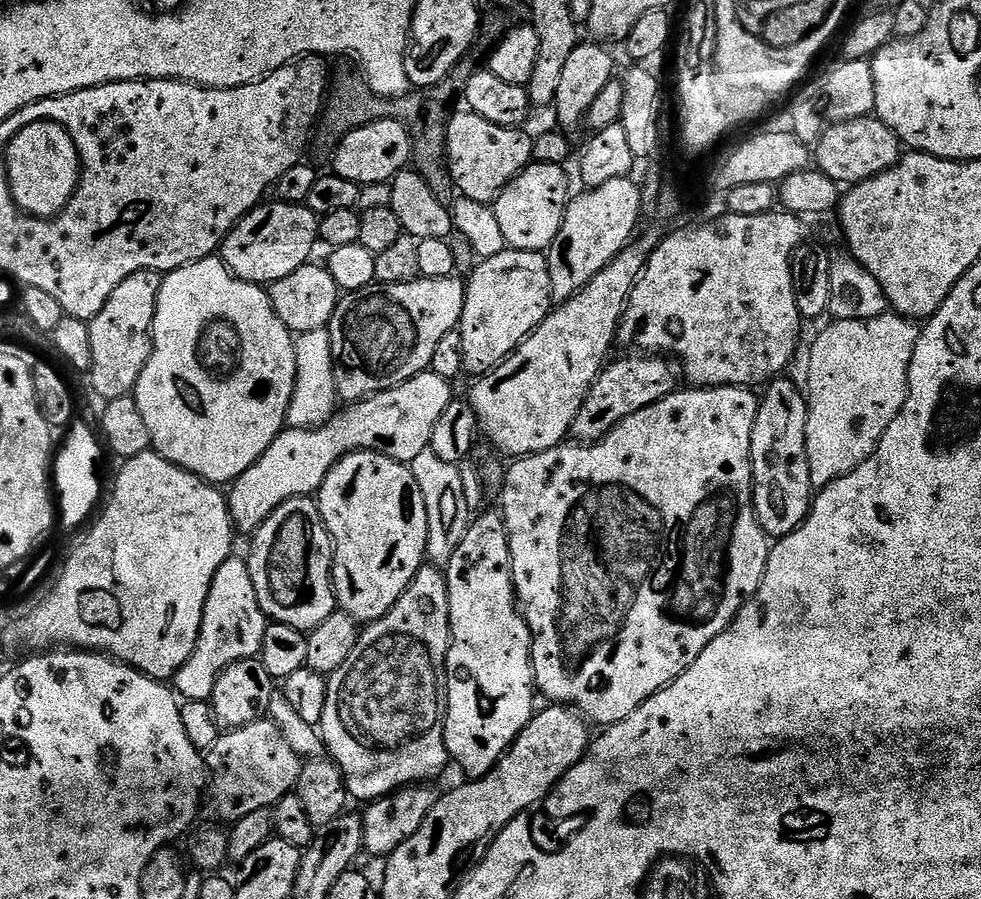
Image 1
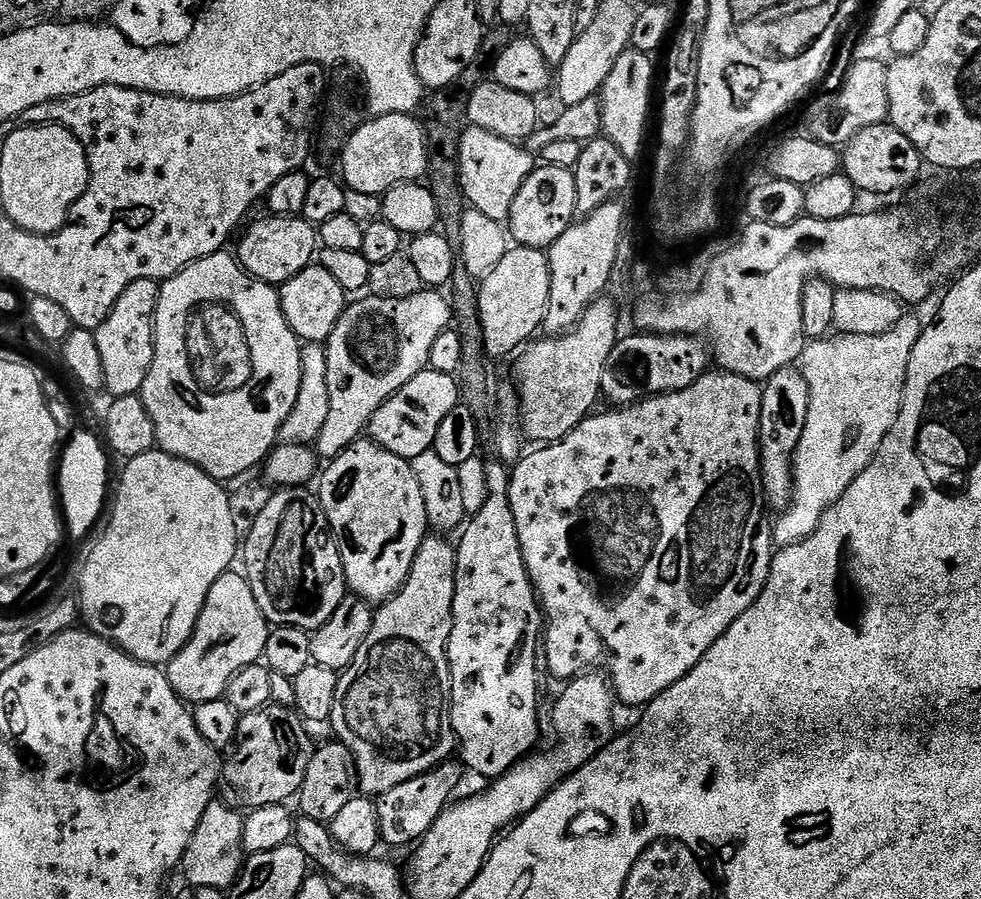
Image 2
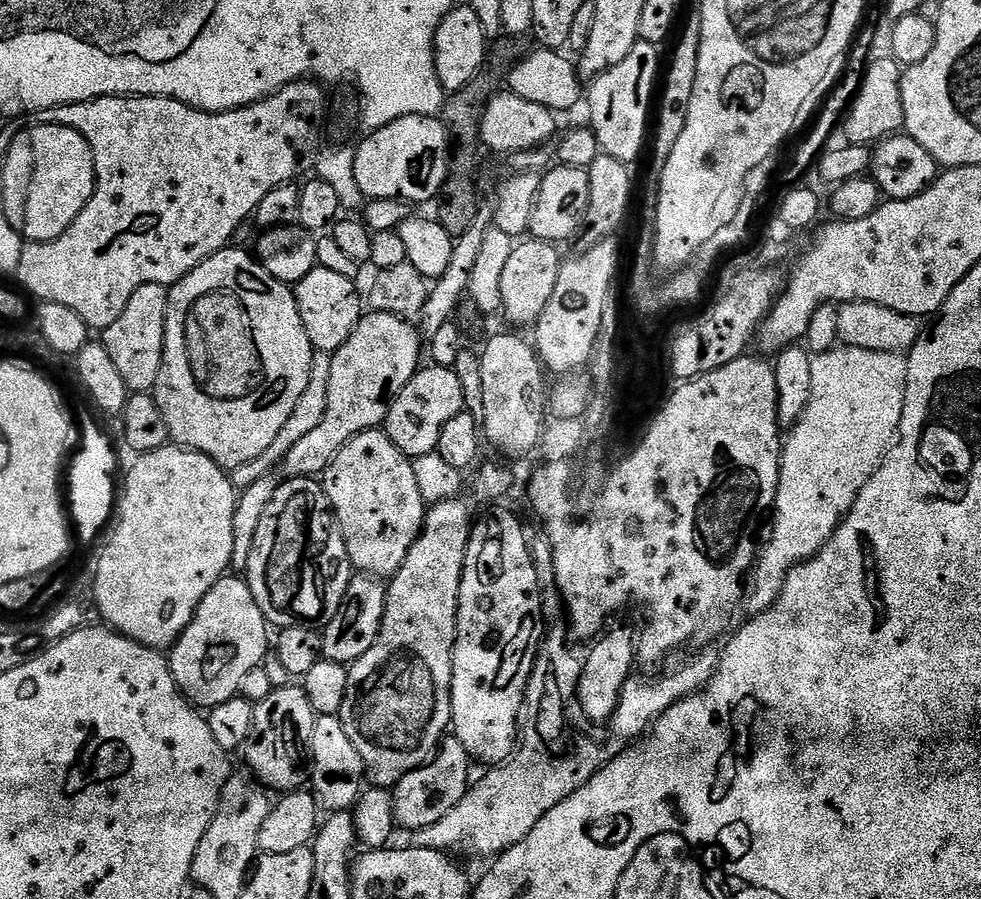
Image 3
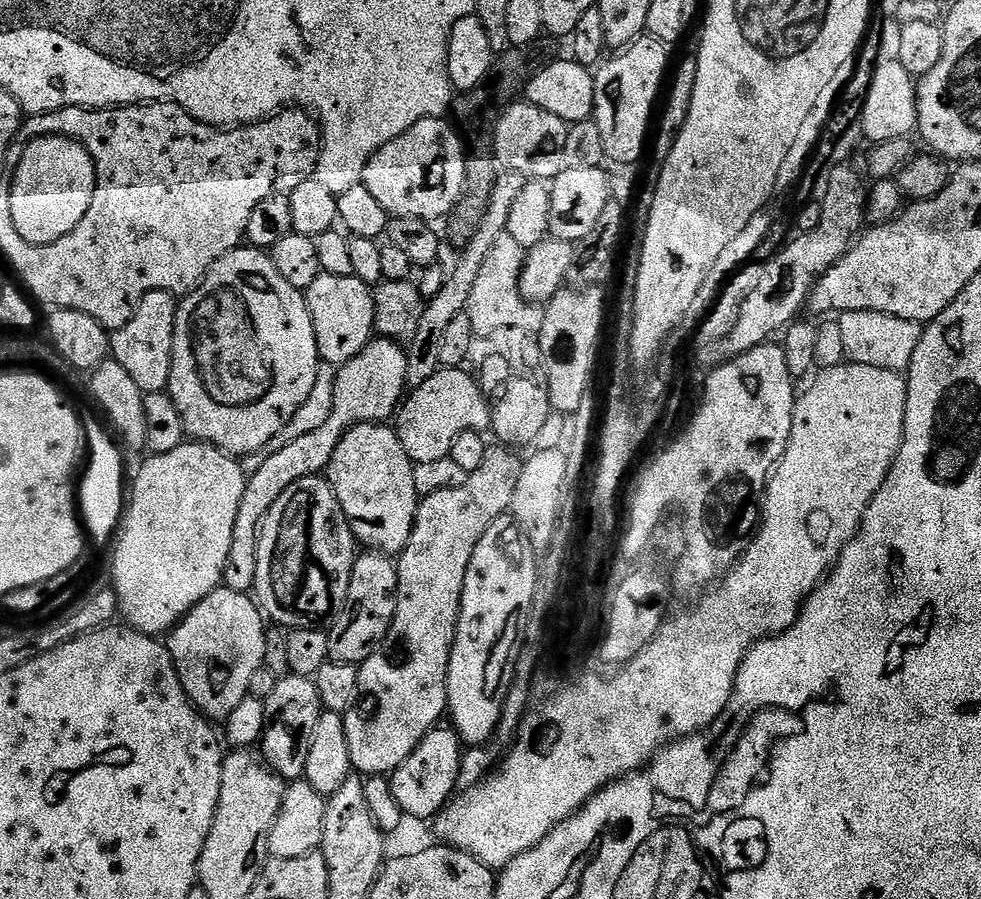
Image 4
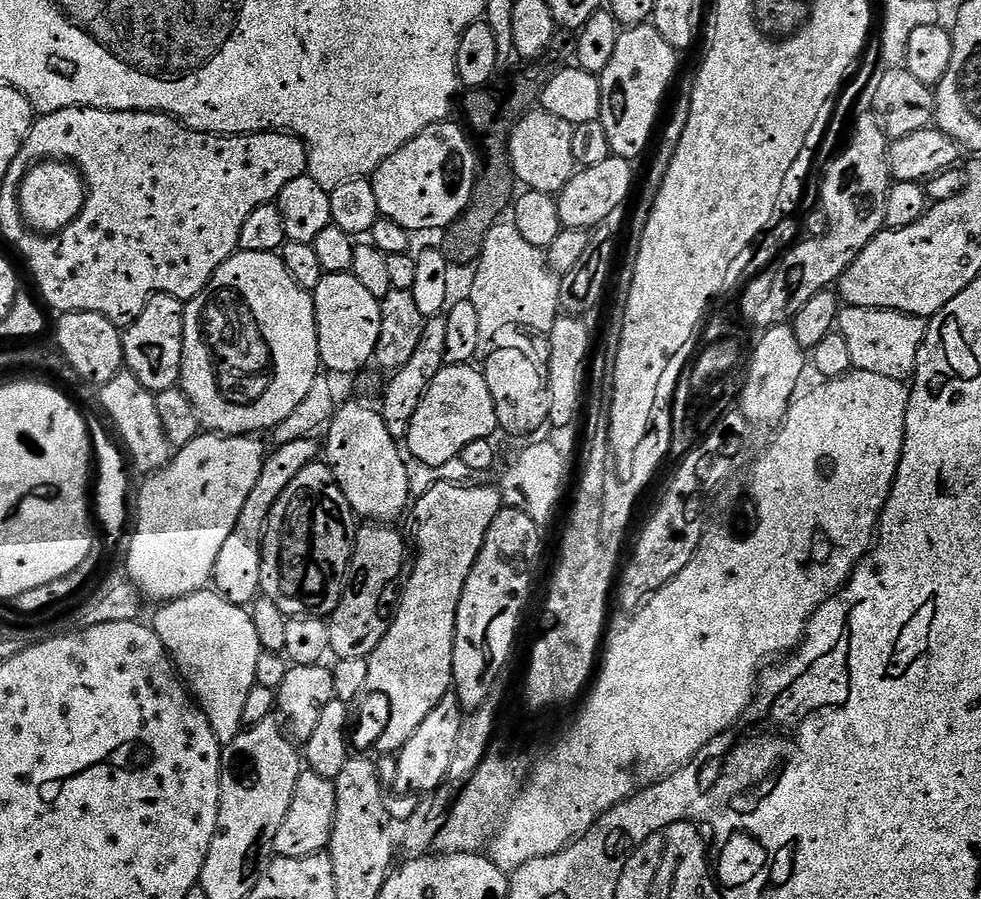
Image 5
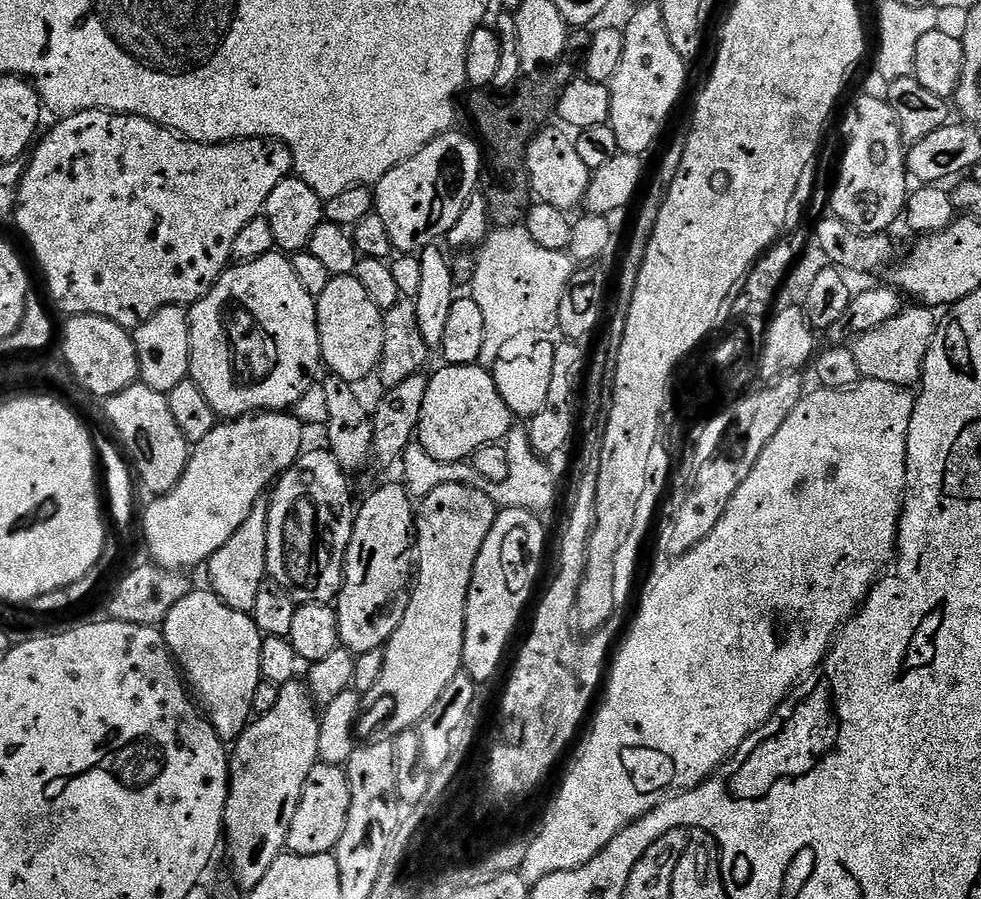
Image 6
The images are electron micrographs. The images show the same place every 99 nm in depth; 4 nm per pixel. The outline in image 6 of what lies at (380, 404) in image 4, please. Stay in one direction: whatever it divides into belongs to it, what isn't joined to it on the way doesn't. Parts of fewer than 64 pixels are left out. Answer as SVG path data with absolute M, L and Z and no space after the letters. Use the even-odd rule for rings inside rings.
M261 498L254 502L246 522L234 530L232 537L221 546L206 562L211 591L217 598L234 610L252 613L254 602L258 599L258 590L268 576L268 559L266 558L266 538L268 537L269 501Z

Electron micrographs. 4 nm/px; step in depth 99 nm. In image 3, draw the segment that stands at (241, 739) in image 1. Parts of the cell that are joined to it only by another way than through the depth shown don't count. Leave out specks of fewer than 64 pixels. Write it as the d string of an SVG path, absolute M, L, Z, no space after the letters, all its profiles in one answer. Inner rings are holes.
M298 684L275 688L254 710L251 736L242 749L247 764L255 772L253 775L271 791L282 794L299 791L311 781L311 748L317 717L304 688Z

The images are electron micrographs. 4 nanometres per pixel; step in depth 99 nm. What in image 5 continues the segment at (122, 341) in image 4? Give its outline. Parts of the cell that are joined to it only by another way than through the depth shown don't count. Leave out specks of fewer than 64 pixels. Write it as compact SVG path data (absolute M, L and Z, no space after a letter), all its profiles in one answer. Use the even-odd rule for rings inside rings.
M159 292L157 296L152 296L146 302L142 314L133 324L127 325L123 329L124 338L124 368L142 382L153 394L162 390L170 390L177 387L180 382L180 371L182 370L182 334L184 333L184 306L185 301L174 298L165 292Z

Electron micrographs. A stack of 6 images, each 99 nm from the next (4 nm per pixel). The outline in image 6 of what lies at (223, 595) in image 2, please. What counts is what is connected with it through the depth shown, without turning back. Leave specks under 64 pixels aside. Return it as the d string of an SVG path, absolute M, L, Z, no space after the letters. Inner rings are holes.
M193 590L174 606L174 610L170 610L162 631L191 695L203 705L202 711L212 728L221 740L235 741L254 716L254 690L258 690L262 679L260 628L249 613L226 606L215 592Z

